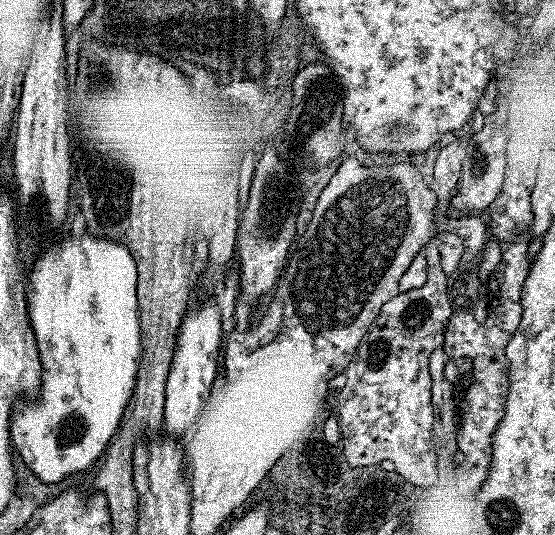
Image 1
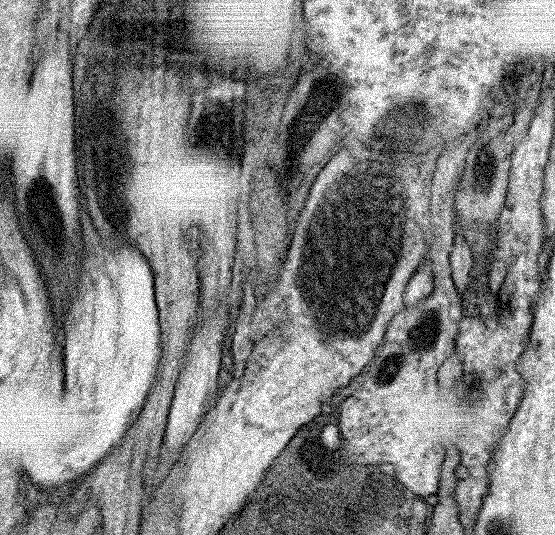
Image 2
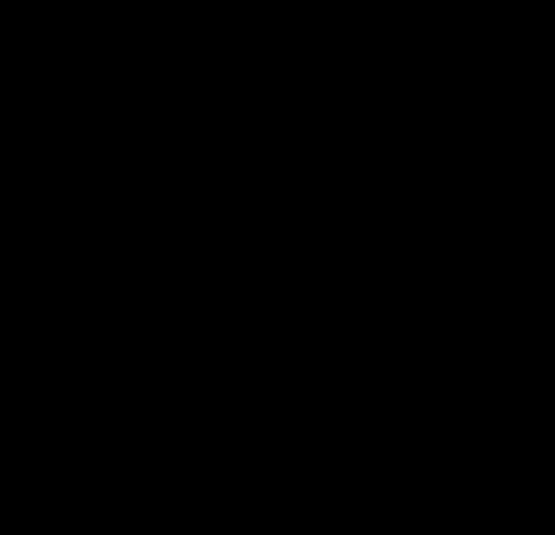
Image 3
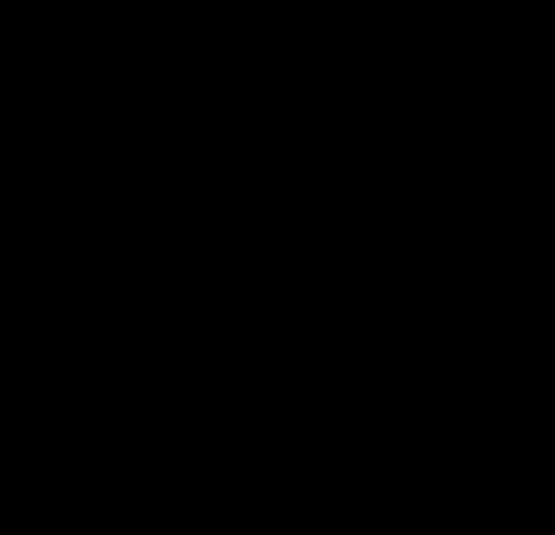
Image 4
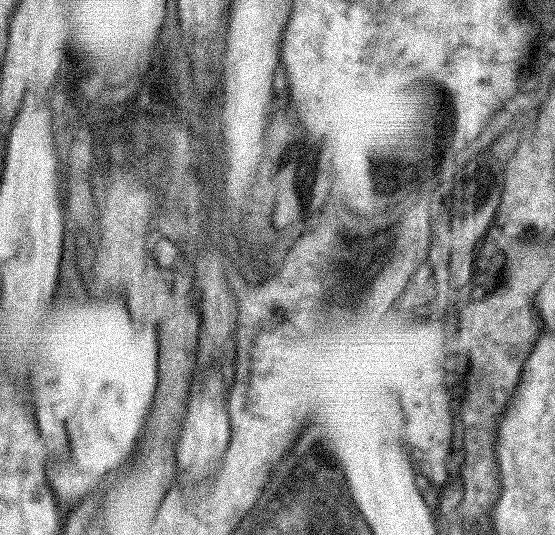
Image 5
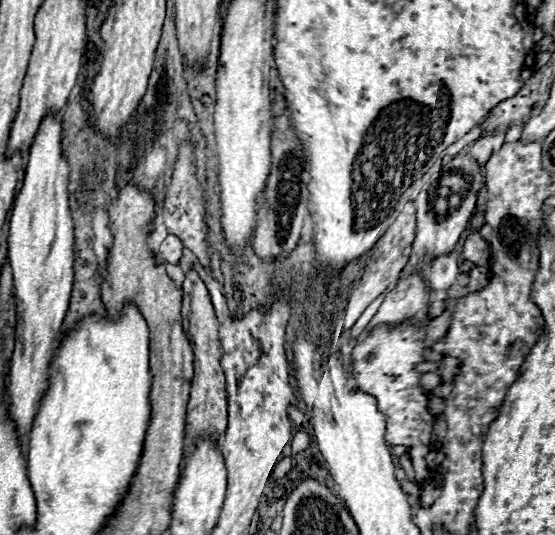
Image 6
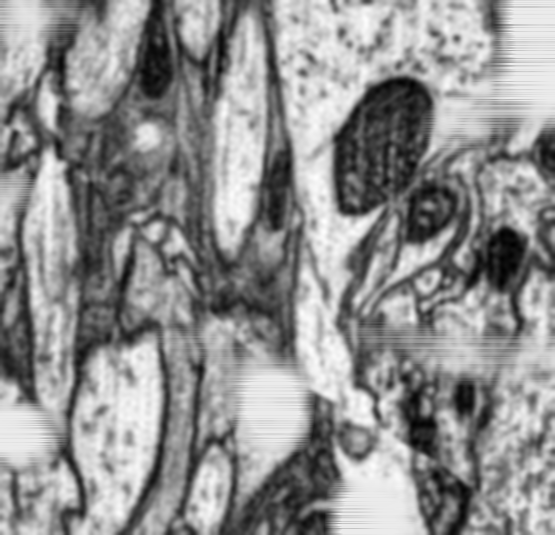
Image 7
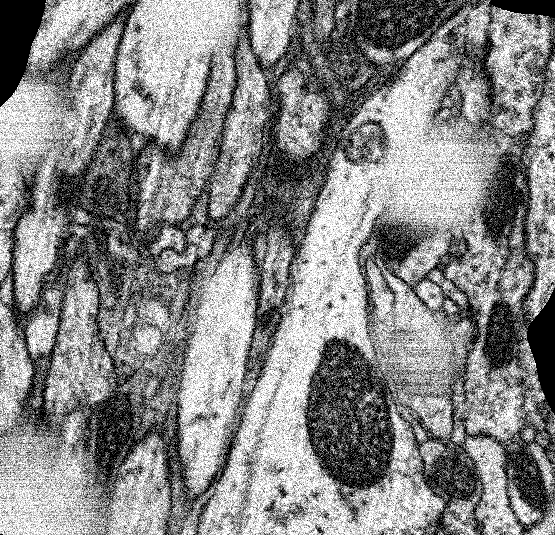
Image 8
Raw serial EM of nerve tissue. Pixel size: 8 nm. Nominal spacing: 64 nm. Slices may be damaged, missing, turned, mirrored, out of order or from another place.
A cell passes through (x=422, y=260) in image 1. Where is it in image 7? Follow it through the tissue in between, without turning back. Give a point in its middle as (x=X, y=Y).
(x=397, y=314)

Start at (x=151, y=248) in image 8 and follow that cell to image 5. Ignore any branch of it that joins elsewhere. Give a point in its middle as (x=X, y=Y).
(x=166, y=253)

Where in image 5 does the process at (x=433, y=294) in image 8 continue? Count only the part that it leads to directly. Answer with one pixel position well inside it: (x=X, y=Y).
(x=461, y=261)

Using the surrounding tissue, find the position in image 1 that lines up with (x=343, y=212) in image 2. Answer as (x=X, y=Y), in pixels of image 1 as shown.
(x=344, y=234)

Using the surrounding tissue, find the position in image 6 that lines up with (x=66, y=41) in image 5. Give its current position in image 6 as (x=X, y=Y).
(x=86, y=40)

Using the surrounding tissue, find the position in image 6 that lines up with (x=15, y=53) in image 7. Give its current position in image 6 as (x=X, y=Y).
(x=44, y=79)

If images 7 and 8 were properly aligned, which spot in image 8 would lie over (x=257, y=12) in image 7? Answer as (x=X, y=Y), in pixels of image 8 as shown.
(x=193, y=512)

